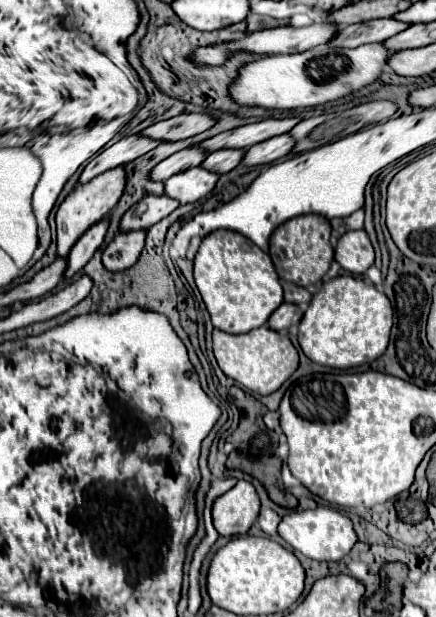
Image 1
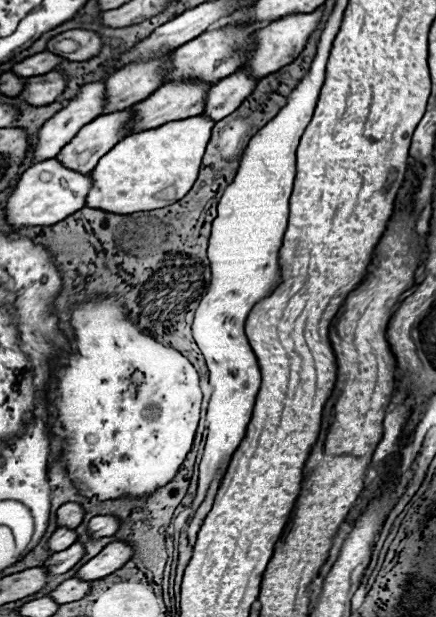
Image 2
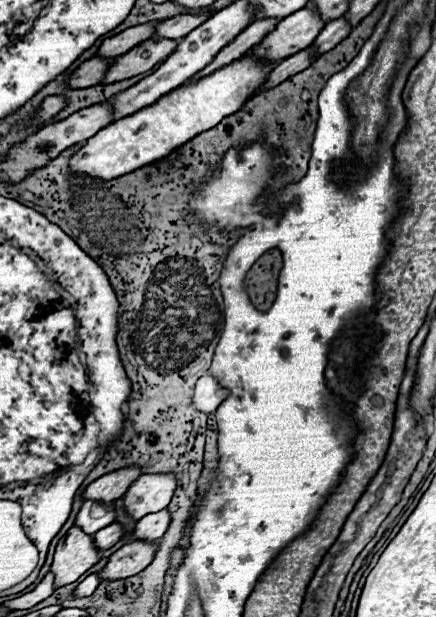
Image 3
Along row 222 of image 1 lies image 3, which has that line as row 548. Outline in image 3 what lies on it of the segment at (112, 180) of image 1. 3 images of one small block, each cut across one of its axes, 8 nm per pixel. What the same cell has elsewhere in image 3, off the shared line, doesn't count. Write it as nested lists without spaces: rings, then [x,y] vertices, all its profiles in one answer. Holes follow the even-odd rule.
[[[72,526],[56,546],[54,562],[50,568],[56,576],[54,588],[72,584],[96,562],[98,562],[98,550],[94,548],[92,536],[84,534],[78,526]]]

